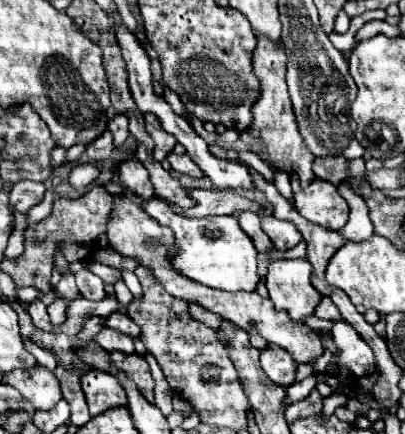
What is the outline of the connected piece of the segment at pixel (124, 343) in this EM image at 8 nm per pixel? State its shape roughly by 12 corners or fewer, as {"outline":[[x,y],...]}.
{"outline":[[102,327],[94,337],[106,351],[134,353],[132,337]]}

